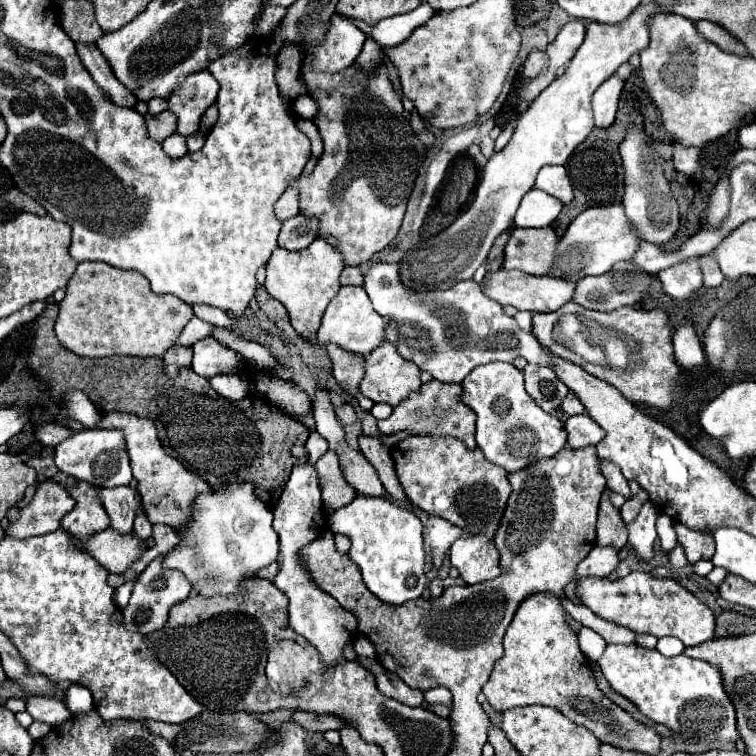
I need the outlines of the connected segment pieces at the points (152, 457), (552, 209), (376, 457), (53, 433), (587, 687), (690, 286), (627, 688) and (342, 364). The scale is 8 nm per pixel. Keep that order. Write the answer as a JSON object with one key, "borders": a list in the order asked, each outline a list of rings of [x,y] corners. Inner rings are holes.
{"borders":[[[[104,413],[96,429],[120,429],[126,439],[126,451],[132,461],[132,473],[134,479],[138,481],[140,497],[144,497],[144,509],[148,509],[148,519],[150,523],[164,523],[170,525],[178,531],[182,531],[190,521],[192,521],[192,511],[194,505],[192,501],[200,493],[212,493],[210,485],[202,479],[196,477],[194,473],[188,473],[180,461],[172,459],[164,447],[158,441],[156,427],[152,421],[136,417],[134,413]]],[[[532,189],[520,203],[514,223],[516,227],[548,227],[556,221],[562,211],[562,203],[556,197],[540,189]]],[[[362,435],[358,439],[360,443],[360,449],[364,453],[364,457],[372,463],[372,467],[378,471],[378,477],[380,481],[384,483],[388,495],[396,501],[402,501],[402,503],[410,503],[410,499],[406,497],[404,489],[402,489],[402,483],[398,481],[398,475],[396,475],[396,469],[394,469],[394,461],[392,461],[392,455],[390,455],[390,449],[384,447],[378,439],[374,437],[366,437]]],[[[46,423],[46,425],[40,425],[36,429],[36,437],[48,445],[48,447],[56,447],[58,443],[62,443],[64,439],[68,439],[74,431],[68,429],[68,427],[62,427],[62,425],[56,425],[56,423]]],[[[536,593],[516,611],[512,625],[504,635],[504,657],[496,661],[484,695],[496,711],[508,711],[524,705],[548,705],[560,709],[570,721],[592,729],[600,741],[620,749],[656,755],[660,751],[660,735],[632,719],[624,709],[614,705],[594,681],[590,661],[578,647],[576,633],[564,619],[564,609],[550,593]]],[[[694,259],[676,263],[658,273],[664,291],[676,301],[688,301],[702,287],[702,271]]],[[[630,643],[630,645],[608,645],[598,665],[614,691],[630,699],[646,717],[666,725],[674,733],[680,733],[684,739],[696,737],[696,741],[706,741],[706,743],[712,741],[736,743],[740,739],[740,733],[736,729],[736,709],[730,701],[730,695],[724,689],[722,673],[710,663],[686,655],[664,657],[656,649],[646,649],[636,643]]],[[[328,345],[326,351],[332,359],[336,381],[342,385],[342,389],[346,389],[350,395],[354,395],[358,399],[358,403],[364,411],[370,411],[374,403],[370,399],[366,399],[364,395],[360,395],[360,391],[358,391],[358,383],[362,381],[362,375],[364,375],[364,357],[360,357],[356,353],[346,353],[344,349],[340,349],[336,345]]]]}

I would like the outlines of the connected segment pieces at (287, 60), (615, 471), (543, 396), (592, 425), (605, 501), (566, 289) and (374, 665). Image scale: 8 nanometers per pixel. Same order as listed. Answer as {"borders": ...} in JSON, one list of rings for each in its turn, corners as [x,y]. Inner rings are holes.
{"borders":[[[[286,43],[278,53],[278,71],[276,81],[280,92],[288,98],[296,98],[297,95],[306,95],[308,87],[300,81],[300,67],[304,63],[302,49],[298,45]]],[[[602,459],[602,463],[600,463],[600,465],[602,465],[602,473],[604,473],[606,481],[608,481],[608,489],[612,489],[612,491],[616,491],[616,493],[624,495],[626,499],[630,499],[630,497],[632,497],[632,493],[630,493],[628,481],[624,479],[624,475],[622,475],[620,467],[618,467],[618,465],[614,465],[612,461],[606,461],[606,459]]],[[[528,363],[524,369],[526,391],[546,413],[552,413],[560,407],[560,401],[568,393],[568,387],[556,377],[548,365]]],[[[586,413],[568,417],[568,421],[564,423],[564,429],[568,433],[568,445],[572,449],[598,445],[604,439],[604,429],[596,421],[592,421]]],[[[606,489],[598,511],[598,545],[610,545],[622,551],[628,543],[628,531],[620,511],[610,503],[608,493],[610,491]]],[[[498,269],[492,271],[484,277],[482,281],[482,291],[498,301],[500,305],[512,305],[520,311],[538,311],[538,313],[548,313],[548,311],[558,311],[564,303],[568,303],[574,295],[574,283],[568,283],[564,279],[554,279],[548,275],[530,275],[522,271],[508,271],[508,269]]],[[[358,657],[358,661],[374,673],[376,683],[378,683],[378,689],[380,689],[382,695],[392,697],[392,699],[396,699],[396,701],[400,701],[404,705],[410,705],[410,707],[420,707],[424,703],[424,693],[422,691],[410,689],[400,677],[396,677],[396,673],[382,671],[378,661],[366,659],[366,657]]]]}

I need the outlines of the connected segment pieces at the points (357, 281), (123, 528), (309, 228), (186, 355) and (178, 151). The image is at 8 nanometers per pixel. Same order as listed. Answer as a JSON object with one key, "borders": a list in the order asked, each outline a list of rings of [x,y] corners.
{"borders":[[[[344,267],[340,275],[340,285],[362,285],[360,267]]],[[[132,487],[100,489],[100,501],[110,517],[110,527],[122,535],[132,533],[136,517],[136,493],[132,493]]],[[[296,215],[284,221],[278,237],[278,245],[288,251],[300,251],[306,249],[316,237],[318,237],[318,219]]],[[[174,345],[164,357],[164,373],[168,377],[176,377],[180,367],[190,367],[192,365],[192,349],[190,347],[178,347]]],[[[174,133],[172,137],[168,137],[168,141],[164,141],[164,151],[168,157],[184,157],[188,153],[188,147],[186,147],[186,139],[180,137],[178,133]]]]}

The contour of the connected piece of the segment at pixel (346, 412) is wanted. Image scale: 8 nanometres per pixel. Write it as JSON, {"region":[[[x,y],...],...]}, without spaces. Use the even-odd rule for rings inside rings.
{"region":[[[344,403],[344,405],[336,407],[334,411],[336,411],[336,417],[338,417],[344,425],[348,425],[348,423],[354,423],[354,421],[356,421],[356,411],[354,411],[354,407],[352,407],[350,403]]]}

